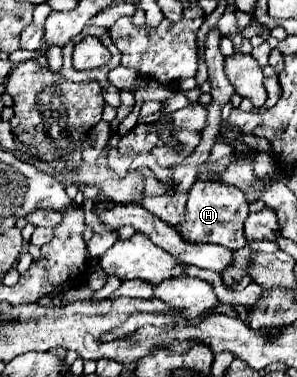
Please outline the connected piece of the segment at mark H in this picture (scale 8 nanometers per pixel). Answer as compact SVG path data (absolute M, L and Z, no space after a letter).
M196 181L188 191L188 203L184 209L184 223L178 223L176 231L182 235L184 241L192 241L194 245L200 243L218 243L226 249L238 251L248 245L244 237L244 219L248 217L248 201L240 189L232 185L216 185Z

